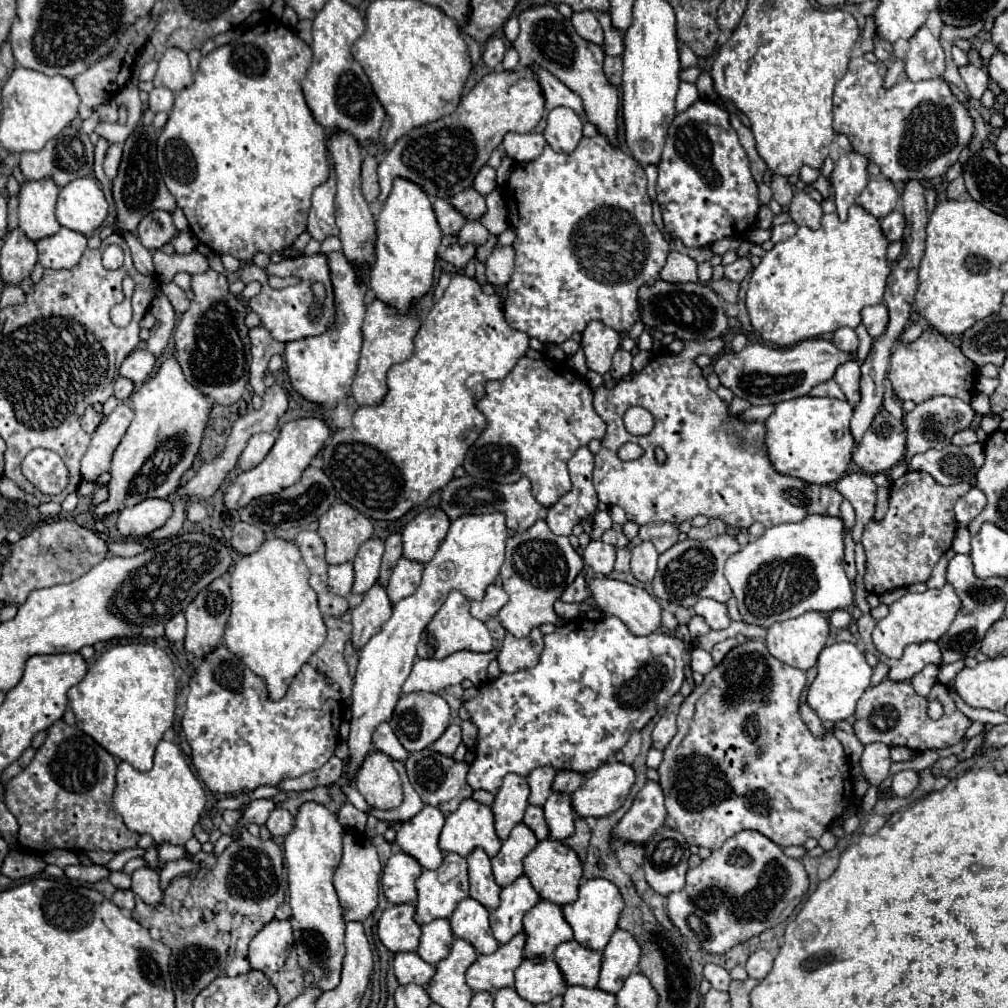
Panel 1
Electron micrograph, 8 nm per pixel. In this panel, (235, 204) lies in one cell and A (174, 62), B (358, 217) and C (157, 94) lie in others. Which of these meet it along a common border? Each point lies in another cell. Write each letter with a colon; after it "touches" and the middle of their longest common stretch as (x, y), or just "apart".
A: touches (187, 85)
B: touches (327, 154)
C: touches (173, 103)

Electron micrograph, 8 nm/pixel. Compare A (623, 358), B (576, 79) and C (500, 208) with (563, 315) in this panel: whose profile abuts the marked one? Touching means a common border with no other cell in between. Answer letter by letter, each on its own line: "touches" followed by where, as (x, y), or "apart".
A: apart
B: touches (607, 138)
C: touches (506, 207)

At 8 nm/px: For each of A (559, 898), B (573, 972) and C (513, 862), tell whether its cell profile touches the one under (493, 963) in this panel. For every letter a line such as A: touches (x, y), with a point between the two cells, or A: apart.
A: apart
B: apart
C: apart

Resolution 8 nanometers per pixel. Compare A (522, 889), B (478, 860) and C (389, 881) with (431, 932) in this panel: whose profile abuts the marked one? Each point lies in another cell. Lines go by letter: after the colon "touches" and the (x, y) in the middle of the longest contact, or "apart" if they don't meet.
A: apart
B: apart
C: apart

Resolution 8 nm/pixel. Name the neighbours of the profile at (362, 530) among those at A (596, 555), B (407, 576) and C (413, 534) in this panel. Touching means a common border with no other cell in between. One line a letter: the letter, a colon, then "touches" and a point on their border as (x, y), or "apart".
A: apart
B: apart
C: apart

